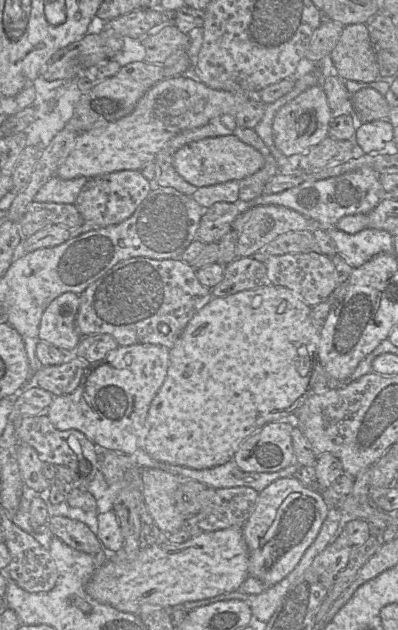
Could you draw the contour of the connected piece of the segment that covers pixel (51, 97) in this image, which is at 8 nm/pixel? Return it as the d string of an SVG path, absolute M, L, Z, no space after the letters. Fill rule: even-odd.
M42 77L36 78L32 85L35 89L35 100L31 107L34 110L34 122L29 124L23 131L26 146L34 146L44 150L52 139L64 129L73 115L75 106L82 96L77 86L77 79L60 79L47 81Z

